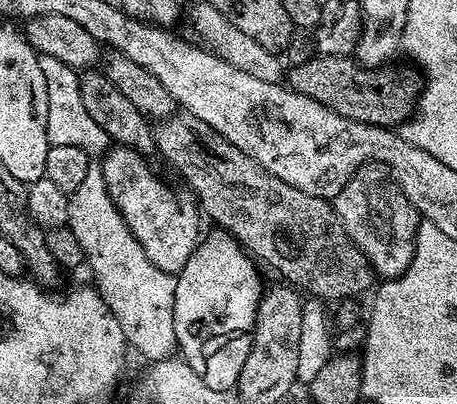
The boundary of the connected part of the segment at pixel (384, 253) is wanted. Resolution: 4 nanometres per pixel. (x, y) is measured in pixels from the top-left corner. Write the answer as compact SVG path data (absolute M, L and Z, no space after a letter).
M368 163L357 170L355 176L345 183L345 187L333 199L333 208L343 224L343 230L355 248L360 249L365 259L371 265L374 276L379 279L400 277L409 267L409 263L415 254L415 236L419 230L419 212L405 199L405 195L399 190L399 184L391 175L391 170L382 163Z

